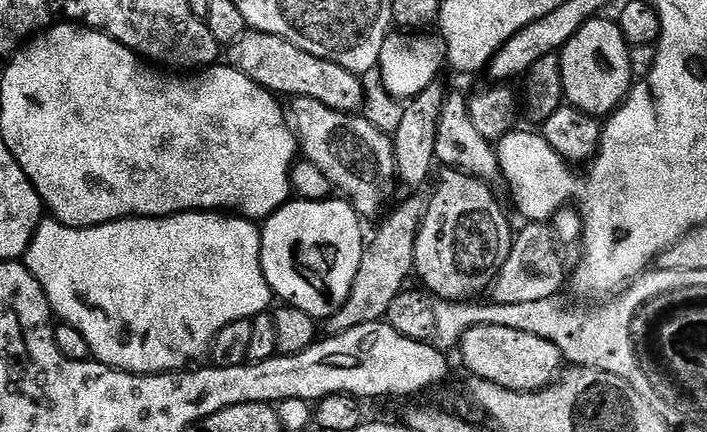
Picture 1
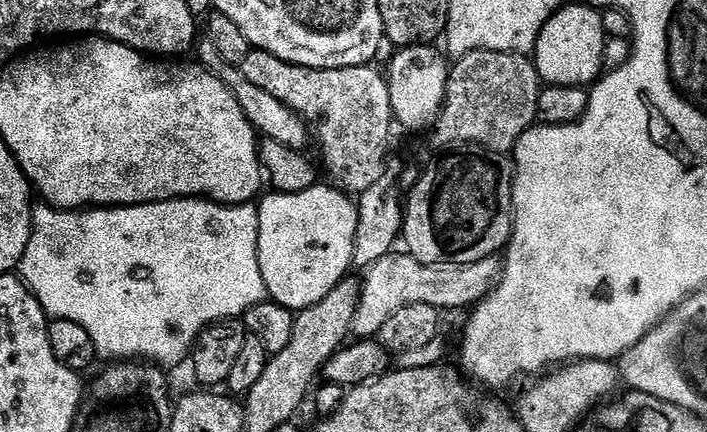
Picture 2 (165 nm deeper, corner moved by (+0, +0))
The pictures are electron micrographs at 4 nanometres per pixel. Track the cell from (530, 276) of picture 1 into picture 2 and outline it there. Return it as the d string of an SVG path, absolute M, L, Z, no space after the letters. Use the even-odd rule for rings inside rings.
M393 250L389 256L374 262L374 266L363 273L364 285L358 288L359 300L351 335L356 338L379 337L390 314L402 310L402 306L425 304L441 310L471 309L496 289L501 275L502 260L499 255L487 256L469 264L423 264L418 262L418 258Z

